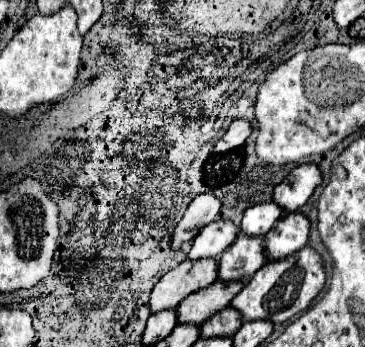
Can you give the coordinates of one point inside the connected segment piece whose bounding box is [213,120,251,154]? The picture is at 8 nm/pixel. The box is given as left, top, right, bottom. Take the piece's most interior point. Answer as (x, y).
(239, 130)

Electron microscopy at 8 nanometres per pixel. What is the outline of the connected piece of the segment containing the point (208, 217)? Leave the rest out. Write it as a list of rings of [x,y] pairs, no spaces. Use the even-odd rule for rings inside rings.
[[[199,194],[189,204],[181,222],[175,226],[171,234],[171,250],[179,250],[187,242],[191,242],[203,226],[207,226],[217,218],[219,208],[221,208],[221,202],[213,194]]]

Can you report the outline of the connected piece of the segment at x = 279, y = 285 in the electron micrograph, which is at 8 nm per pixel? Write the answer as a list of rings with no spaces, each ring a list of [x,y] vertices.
[[[305,246],[299,252],[277,262],[267,262],[261,270],[257,270],[255,276],[243,286],[243,290],[231,300],[231,308],[241,312],[245,322],[269,320],[273,324],[279,324],[303,312],[311,304],[311,300],[321,292],[323,286],[325,286],[323,260],[313,248]]]

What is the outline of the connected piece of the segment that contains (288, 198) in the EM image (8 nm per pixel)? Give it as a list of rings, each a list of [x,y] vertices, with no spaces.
[[[301,164],[291,170],[291,174],[275,186],[273,202],[283,208],[283,212],[297,212],[313,194],[315,186],[321,182],[321,172],[315,164]]]

